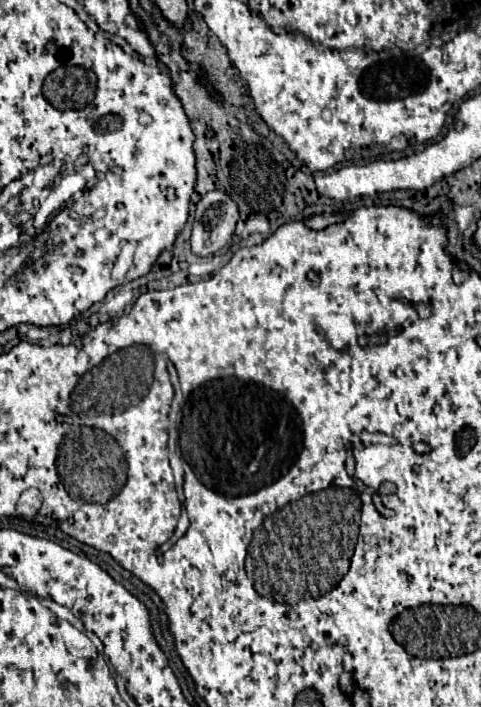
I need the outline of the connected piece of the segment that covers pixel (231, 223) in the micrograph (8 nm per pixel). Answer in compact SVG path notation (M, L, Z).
M208 192L196 206L196 220L190 238L192 252L196 256L212 256L224 248L232 240L236 222L236 202L226 192Z

